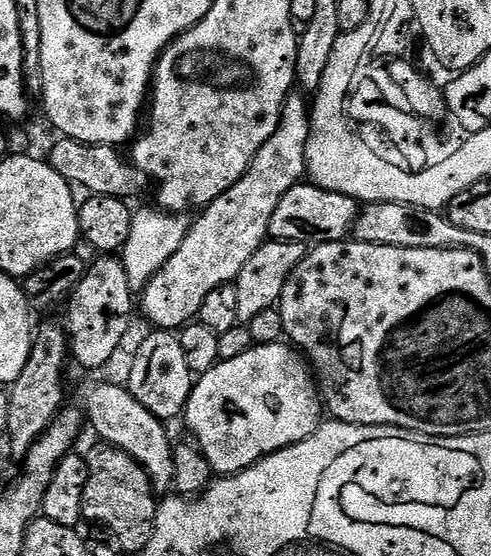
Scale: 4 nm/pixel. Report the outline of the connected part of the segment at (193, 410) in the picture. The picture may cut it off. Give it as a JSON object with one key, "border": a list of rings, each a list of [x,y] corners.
{"border":[[[285,341],[267,346],[250,347],[244,356],[227,362],[219,360],[206,374],[195,381],[194,391],[184,411],[184,423],[194,433],[193,441],[208,460],[215,475],[239,474],[260,459],[278,450],[295,446],[318,431],[324,421],[324,407],[318,393],[318,383],[307,359]]]}

